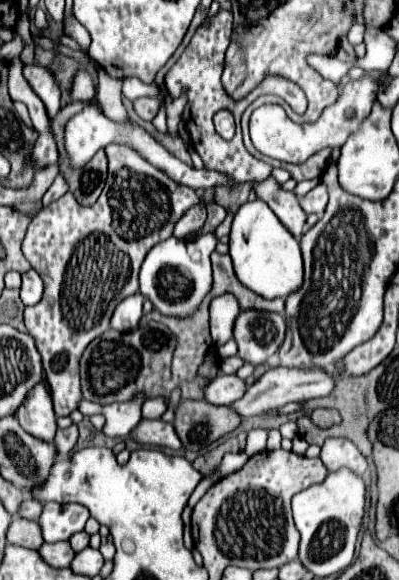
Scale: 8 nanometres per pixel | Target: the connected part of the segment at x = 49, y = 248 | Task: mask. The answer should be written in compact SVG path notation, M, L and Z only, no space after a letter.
M109 145L105 153L109 167L119 165L119 179L123 179L123 173L129 169L127 161L123 159L137 157L137 181L147 181L145 191L137 191L137 195L147 193L147 223L145 213L143 209L139 211L139 203L135 199L127 237L117 233L109 205L109 191L113 183L107 181L101 197L93 207L81 207L73 193L65 193L51 205L43 207L31 219L23 239L25 259L45 281L43 299L33 307L25 307L25 327L41 353L57 417L69 415L77 409L77 403L81 401L79 359L85 347L109 329L109 319L119 301L139 291L137 275L147 251L159 241L171 237L179 217L189 207L197 205L195 189L177 185L159 169L147 165L147 161L143 161L135 151L121 145Z

